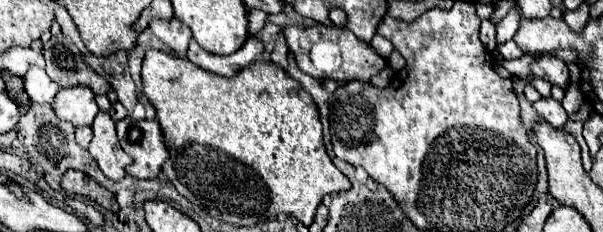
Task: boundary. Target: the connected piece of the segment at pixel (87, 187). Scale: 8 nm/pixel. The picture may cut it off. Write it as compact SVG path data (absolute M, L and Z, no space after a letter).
M67 170L61 178L61 186L65 192L87 194L91 200L95 200L103 208L107 208L111 212L119 212L119 204L117 204L115 196L107 188L103 188L95 180L91 180L91 176L87 176L79 170Z

